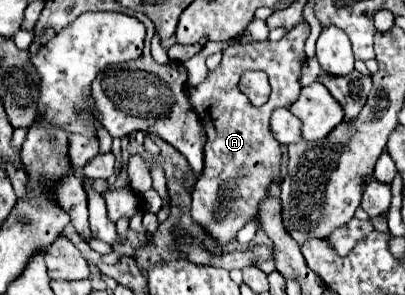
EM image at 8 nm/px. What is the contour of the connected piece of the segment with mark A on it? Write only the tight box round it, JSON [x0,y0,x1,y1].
[189,22,309,248]

